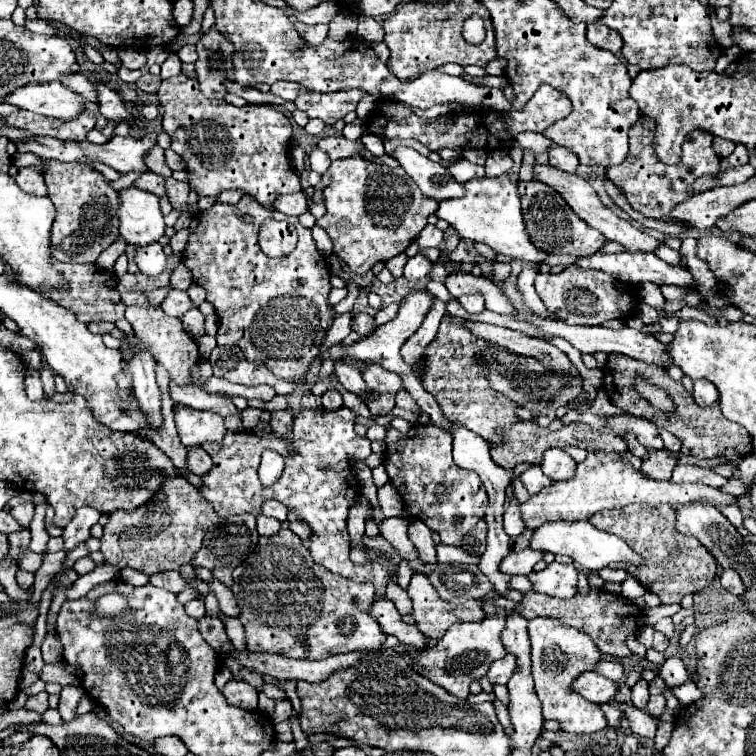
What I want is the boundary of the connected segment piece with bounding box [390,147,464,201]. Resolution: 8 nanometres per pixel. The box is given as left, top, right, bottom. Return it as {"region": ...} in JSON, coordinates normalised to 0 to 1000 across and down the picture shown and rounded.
{"region":[[[526,194],[516,202],[516,208],[524,210],[526,218],[550,239],[558,255],[563,255],[566,261],[574,261],[577,266],[601,263],[614,255],[611,242],[601,239],[587,218],[569,213],[566,208],[556,205],[548,197]]]}

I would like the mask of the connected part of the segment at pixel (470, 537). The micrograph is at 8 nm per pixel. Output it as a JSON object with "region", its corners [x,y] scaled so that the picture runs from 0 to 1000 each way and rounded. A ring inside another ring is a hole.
{"region":[[[635,687],[630,692],[630,697],[614,708],[611,713],[611,726],[616,731],[624,731],[624,734],[638,734],[640,726],[643,726],[643,702],[646,702],[646,694],[640,687]]]}

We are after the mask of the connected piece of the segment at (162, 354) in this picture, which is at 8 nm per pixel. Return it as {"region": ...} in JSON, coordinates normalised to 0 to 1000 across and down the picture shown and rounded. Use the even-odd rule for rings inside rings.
{"region":[[[167,406],[167,422],[175,430],[180,446],[196,456],[198,467],[209,480],[220,485],[225,493],[228,504],[251,504],[257,507],[254,499],[254,485],[262,480],[262,456],[259,451],[243,438],[238,422],[220,417],[212,406]]]}

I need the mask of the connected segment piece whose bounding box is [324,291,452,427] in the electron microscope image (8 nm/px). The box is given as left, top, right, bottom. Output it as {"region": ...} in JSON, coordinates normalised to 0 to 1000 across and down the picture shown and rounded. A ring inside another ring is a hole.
{"region":[[[550,385],[550,388],[537,390],[537,393],[532,396],[532,401],[529,401],[529,411],[526,411],[524,422],[519,422],[516,427],[505,430],[505,433],[503,433],[500,438],[495,438],[489,446],[481,446],[476,454],[468,454],[466,459],[458,459],[458,456],[442,456],[442,459],[437,459],[429,472],[437,472],[439,478],[463,472],[466,480],[500,480],[500,483],[505,483],[508,488],[526,493],[526,496],[532,499],[534,512],[537,512],[540,520],[545,522],[545,528],[553,533],[553,538],[571,552],[571,560],[579,562],[579,565],[595,565],[598,560],[590,557],[590,552],[585,552],[585,544],[579,541],[579,533],[574,530],[574,525],[569,525],[569,522],[558,515],[558,507],[556,507],[556,501],[548,496],[545,485],[537,483],[537,480],[532,478],[532,472],[529,472],[529,459],[534,456],[534,451],[537,451],[540,446],[545,446],[545,443],[553,438],[553,433],[558,430],[561,419],[566,417],[566,411],[569,411],[569,406],[571,406],[571,396],[574,396],[574,390],[569,390],[566,385]]]}

